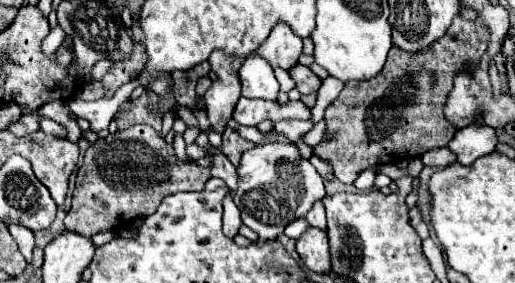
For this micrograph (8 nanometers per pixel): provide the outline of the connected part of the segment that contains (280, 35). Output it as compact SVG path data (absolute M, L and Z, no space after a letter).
M279 22L271 30L269 38L257 48L257 54L261 54L273 68L281 66L283 70L289 70L291 66L297 64L301 48L303 48L301 38L293 34L293 30L287 24Z

